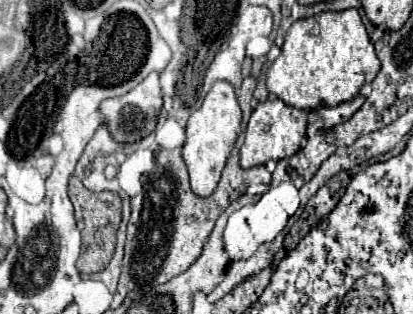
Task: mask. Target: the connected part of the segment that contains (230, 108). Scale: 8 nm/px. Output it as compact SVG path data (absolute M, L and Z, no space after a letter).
M218 81L206 95L202 107L194 111L186 123L186 143L182 147L182 159L188 167L190 187L198 197L210 197L220 181L226 159L232 153L236 137L240 135L242 111L238 107L234 89L226 81Z

